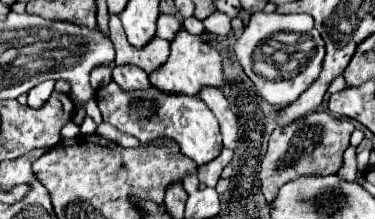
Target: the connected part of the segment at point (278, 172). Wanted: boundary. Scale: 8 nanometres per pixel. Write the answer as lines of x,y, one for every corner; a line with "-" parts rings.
314,111
286,127
274,129
270,135
268,151
262,161
262,169
260,169
262,193
264,193
266,201
270,203
270,197
274,197
278,187
298,175
336,173
342,167
342,153
350,145
352,131
354,131
352,121
336,117
330,111

